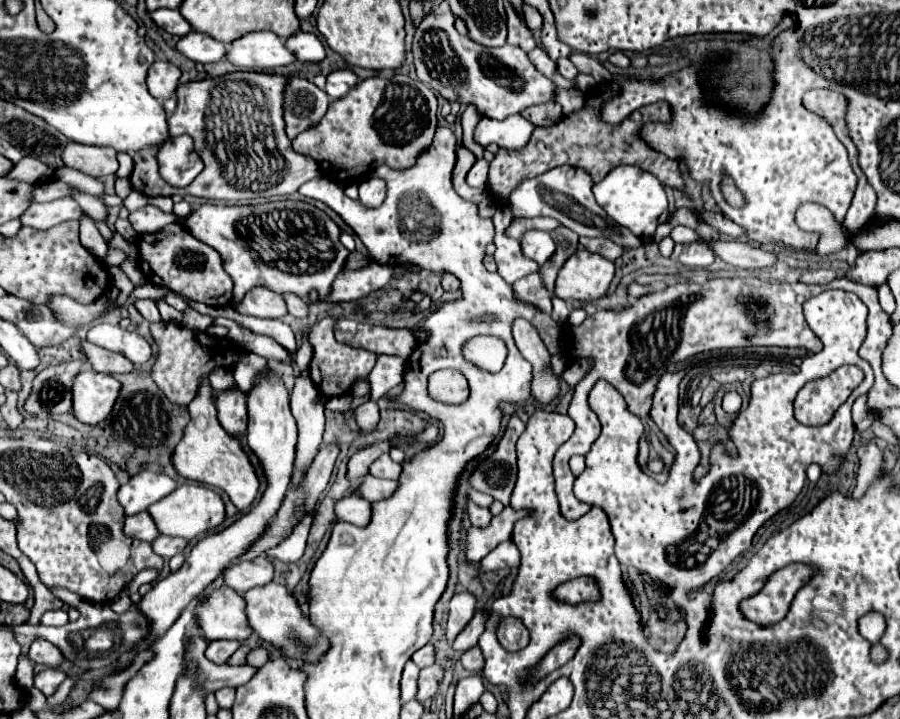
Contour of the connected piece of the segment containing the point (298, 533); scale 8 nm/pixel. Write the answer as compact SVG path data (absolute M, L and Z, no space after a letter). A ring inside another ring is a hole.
M313 513L303 515L279 545L275 545L273 549L267 549L267 557L275 557L281 563L297 563L303 557L311 521L313 521Z

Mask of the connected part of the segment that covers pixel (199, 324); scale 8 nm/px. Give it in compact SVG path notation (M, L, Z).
M187 309L183 311L182 325L193 331L205 331L213 323L213 317L201 315L196 310Z

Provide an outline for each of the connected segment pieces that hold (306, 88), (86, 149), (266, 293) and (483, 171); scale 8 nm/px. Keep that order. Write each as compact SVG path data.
M291 77L283 105L287 137L293 139L301 131L317 125L327 107L329 107L329 97L325 91L321 91L303 77Z
M69 143L63 151L63 161L67 167L73 167L85 175L101 177L117 171L117 153L107 147L91 147L81 143Z
M253 287L247 291L247 295L235 303L233 307L241 315L253 315L253 317L269 317L269 319L281 319L287 315L283 299L279 293L273 293L265 287Z
M479 159L479 161L471 167L471 171L467 173L467 183L469 183L471 187L481 187L481 189L485 189L485 187L487 187L487 167L489 167L489 163L487 163L485 159Z

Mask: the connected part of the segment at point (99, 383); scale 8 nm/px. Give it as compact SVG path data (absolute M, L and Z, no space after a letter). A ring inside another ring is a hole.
M83 369L73 381L73 411L81 423L97 425L113 409L119 395L119 381L111 375Z

